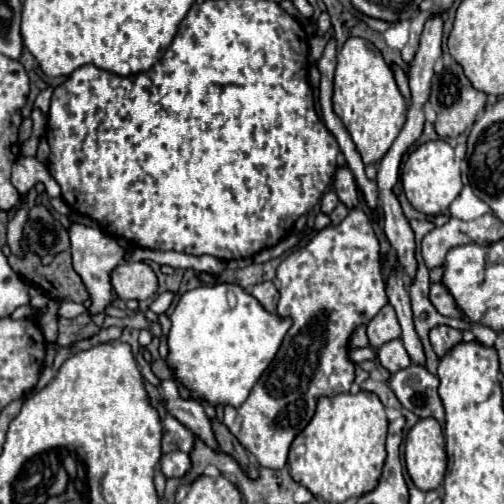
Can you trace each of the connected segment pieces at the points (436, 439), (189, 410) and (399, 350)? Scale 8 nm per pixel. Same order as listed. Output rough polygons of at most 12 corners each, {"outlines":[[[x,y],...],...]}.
{"outlines":[[[435,418],[409,430],[405,466],[419,490],[441,486],[447,470]],[[163,380],[169,414],[207,446],[217,448],[209,416],[195,400],[183,400],[173,380]],[[397,338],[379,348],[379,362],[393,374],[411,364]]]}

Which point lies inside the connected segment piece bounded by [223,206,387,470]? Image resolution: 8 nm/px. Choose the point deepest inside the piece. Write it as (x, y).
(334, 283)

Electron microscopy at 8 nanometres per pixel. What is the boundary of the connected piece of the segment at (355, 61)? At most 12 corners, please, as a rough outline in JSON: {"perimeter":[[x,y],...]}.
{"perimeter":[[369,40],[337,52],[333,110],[363,162],[399,136],[407,104]]}

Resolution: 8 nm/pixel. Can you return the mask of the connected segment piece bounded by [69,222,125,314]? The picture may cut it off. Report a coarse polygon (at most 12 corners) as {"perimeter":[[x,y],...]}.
{"perimeter":[[69,226],[73,268],[91,314],[111,300],[111,272],[125,248],[97,226]]}

